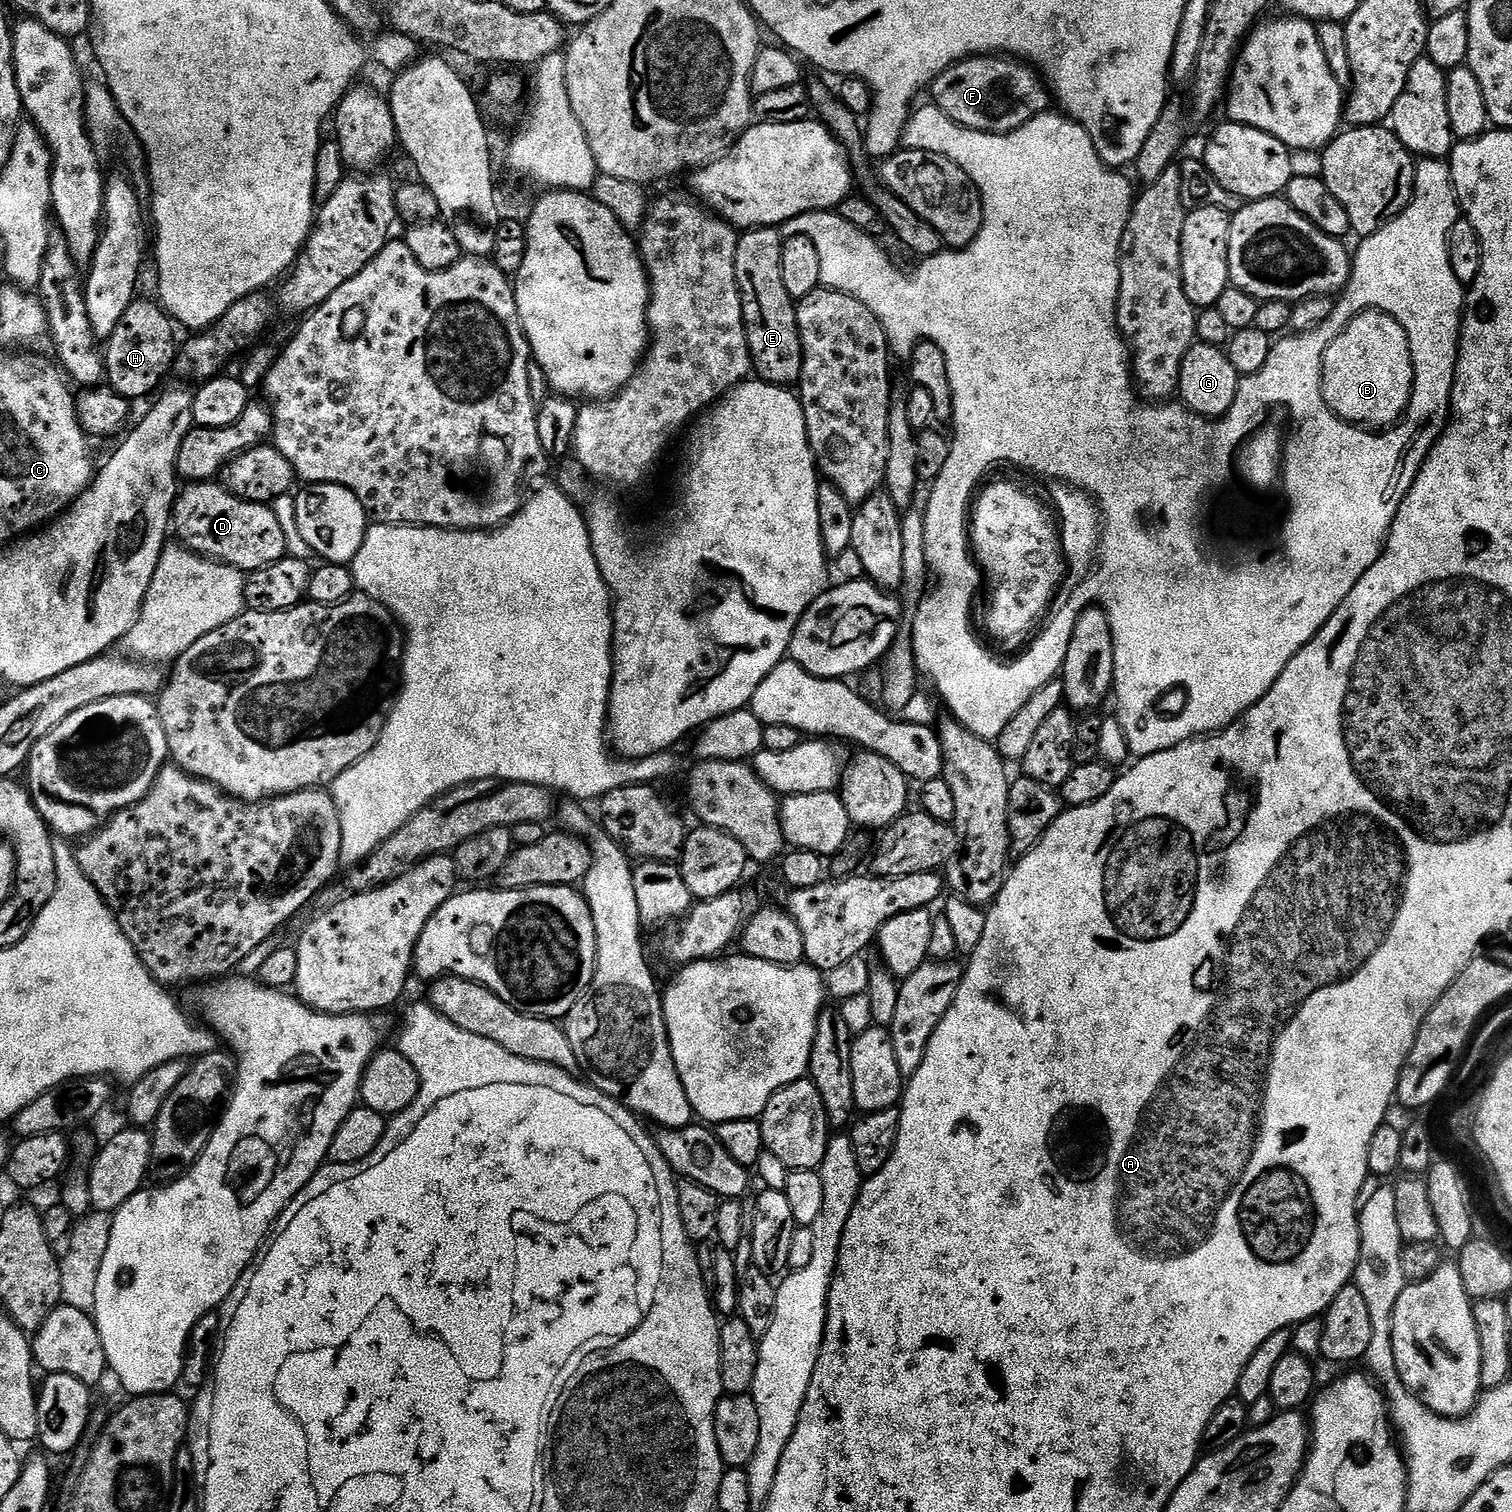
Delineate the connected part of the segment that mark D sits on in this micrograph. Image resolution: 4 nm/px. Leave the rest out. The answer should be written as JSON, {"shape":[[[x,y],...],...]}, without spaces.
{"shape":[[[216,482],[189,483],[173,504],[174,534],[189,551],[251,574],[289,555],[288,540],[280,520],[266,504],[251,504],[230,494]]]}

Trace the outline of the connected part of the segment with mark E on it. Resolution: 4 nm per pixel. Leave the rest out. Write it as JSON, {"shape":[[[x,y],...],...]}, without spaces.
{"shape":[[[754,228],[736,241],[736,281],[740,287],[744,329],[752,354],[755,375],[767,384],[792,386],[799,381],[804,347],[796,325],[794,297],[782,282],[782,246],[784,240],[776,228]]]}

